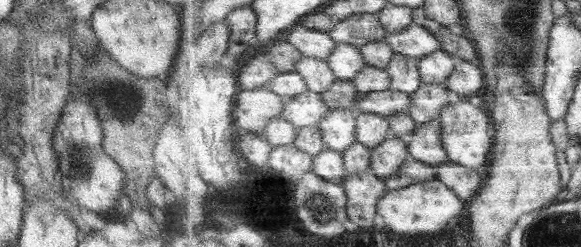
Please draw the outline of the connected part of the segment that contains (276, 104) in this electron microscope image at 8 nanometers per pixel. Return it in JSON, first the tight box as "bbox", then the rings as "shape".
{"bbox":[237,88,286,134],"shape":[[[266,88],[243,91],[237,98],[237,126],[241,130],[265,134],[270,123],[285,113],[286,102],[286,98]]]}

